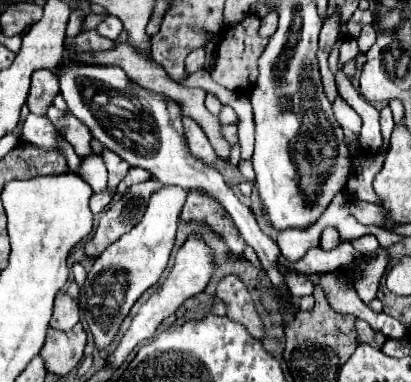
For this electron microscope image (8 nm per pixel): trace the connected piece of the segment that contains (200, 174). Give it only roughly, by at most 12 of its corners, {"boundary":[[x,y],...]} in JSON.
{"boundary":[[66,62],[92,138],[166,186],[216,196],[272,284],[280,256],[220,172],[188,152],[182,106],[118,66]]}

